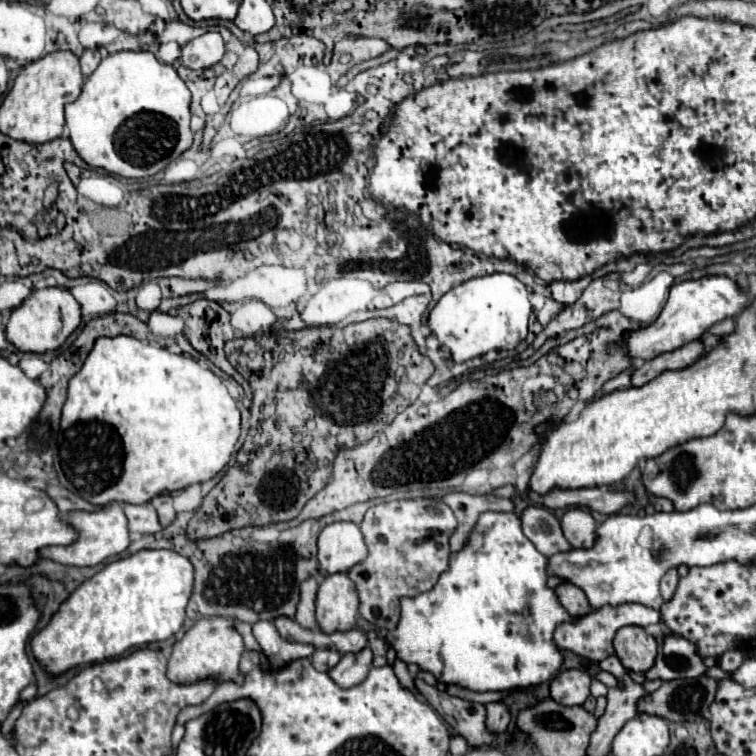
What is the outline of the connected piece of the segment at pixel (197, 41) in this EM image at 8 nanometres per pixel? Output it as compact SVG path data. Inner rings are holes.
M208 32L190 40L186 46L182 46L180 60L184 66L192 70L200 70L200 68L210 68L218 64L224 52L226 48L224 48L222 36L218 32Z

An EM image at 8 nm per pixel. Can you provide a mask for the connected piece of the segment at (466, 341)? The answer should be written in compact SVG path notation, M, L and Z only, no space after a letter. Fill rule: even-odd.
M492 274L492 276L472 278L446 292L440 298L440 302L432 308L428 316L428 326L432 328L432 334L436 334L438 340L452 352L454 362L464 362L476 356L484 356L488 350L514 350L528 334L530 314L532 314L532 304L526 286L512 274Z

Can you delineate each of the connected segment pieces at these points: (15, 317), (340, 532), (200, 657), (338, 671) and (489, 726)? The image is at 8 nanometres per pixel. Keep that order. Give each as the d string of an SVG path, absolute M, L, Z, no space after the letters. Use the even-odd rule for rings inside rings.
M40 288L34 290L18 308L12 310L6 324L6 338L22 352L44 354L48 350L58 350L66 338L80 326L82 314L80 304L66 288Z
M332 522L318 536L318 564L322 574L348 572L366 558L362 532L352 522Z
M214 618L214 620L198 620L182 640L174 644L172 656L168 660L168 678L174 682L196 682L198 678L238 678L238 662L242 656L242 650L246 650L242 636L236 632L230 618Z
M366 646L358 654L344 654L328 674L338 686L352 688L366 678L370 666L372 666L372 650Z
M492 702L488 704L488 714L486 714L486 730L492 734L502 734L510 724L510 712L504 704Z

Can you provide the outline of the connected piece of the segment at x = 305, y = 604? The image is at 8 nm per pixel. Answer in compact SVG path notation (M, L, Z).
M308 578L302 582L296 618L298 618L298 622L302 622L302 626L310 626L310 630L318 628L318 622L314 616L316 614L316 592L318 592L316 578Z

